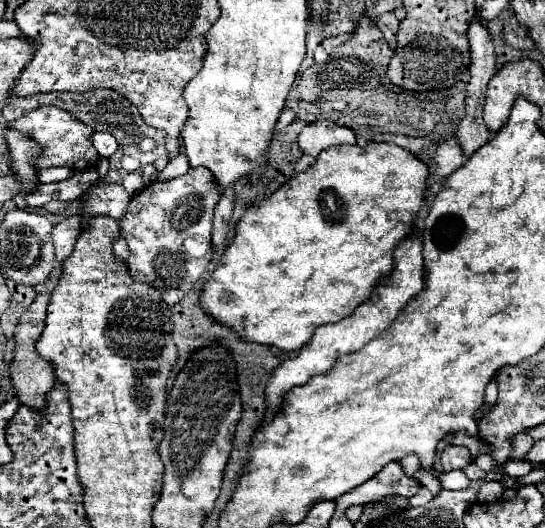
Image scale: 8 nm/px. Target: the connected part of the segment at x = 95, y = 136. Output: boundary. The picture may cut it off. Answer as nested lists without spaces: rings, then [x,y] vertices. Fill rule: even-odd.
[[[92,133],[90,141],[96,147],[96,151],[100,153],[100,157],[110,157],[118,149],[118,143],[110,133]]]

